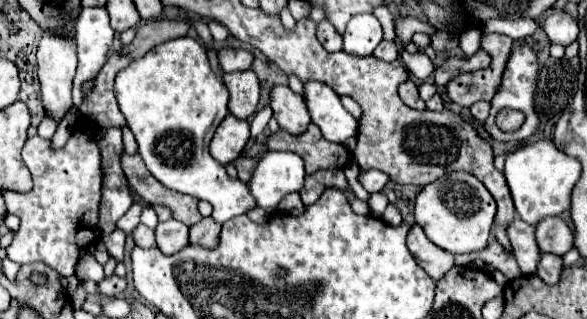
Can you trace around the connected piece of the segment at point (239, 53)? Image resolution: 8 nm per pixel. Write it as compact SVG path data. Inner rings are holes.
M221 48L217 52L219 66L223 72L239 72L249 70L253 64L253 54L243 48Z

